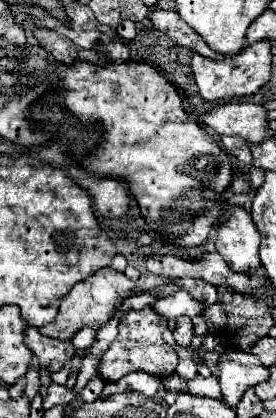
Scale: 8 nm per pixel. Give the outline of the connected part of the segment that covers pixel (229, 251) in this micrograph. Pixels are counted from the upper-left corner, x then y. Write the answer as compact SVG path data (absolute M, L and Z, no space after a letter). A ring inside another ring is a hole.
M232 208L232 212L224 216L224 222L218 224L218 236L214 244L216 252L222 254L224 262L234 272L260 268L260 232L256 232L250 214L244 208Z

